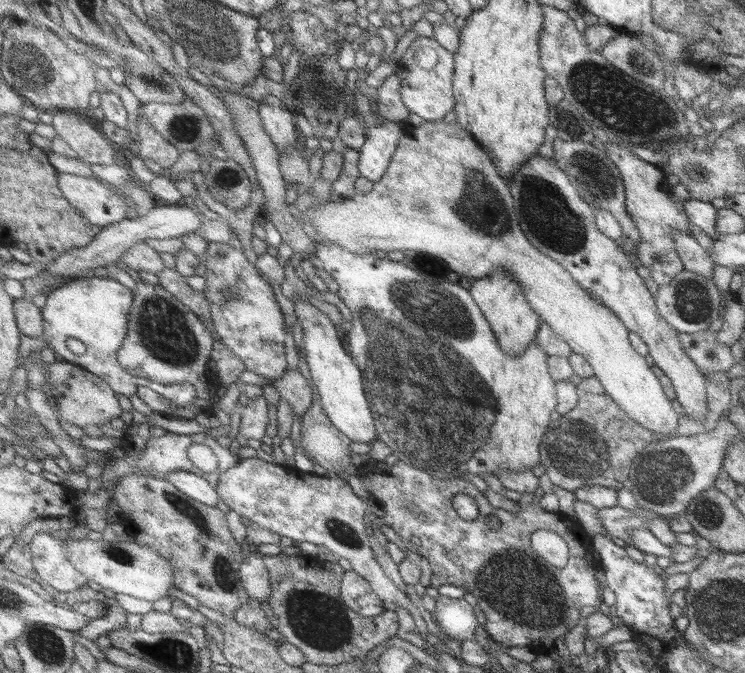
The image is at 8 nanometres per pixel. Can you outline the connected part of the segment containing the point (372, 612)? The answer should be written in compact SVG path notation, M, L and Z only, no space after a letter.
M354 570L347 571L342 583L342 592L347 606L361 616L374 618L383 614L384 604L371 582Z

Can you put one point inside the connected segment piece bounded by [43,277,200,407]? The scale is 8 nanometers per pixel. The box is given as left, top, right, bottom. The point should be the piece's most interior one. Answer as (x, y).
(97, 311)

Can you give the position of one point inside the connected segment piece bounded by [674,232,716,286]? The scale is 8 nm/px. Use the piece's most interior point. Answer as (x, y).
(694, 258)

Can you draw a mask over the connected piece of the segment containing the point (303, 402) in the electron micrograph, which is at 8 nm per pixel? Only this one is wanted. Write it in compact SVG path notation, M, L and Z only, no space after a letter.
M296 368L290 369L274 386L280 392L281 398L288 399L294 405L294 412L298 418L304 418L308 409L312 408L314 388L310 380Z

